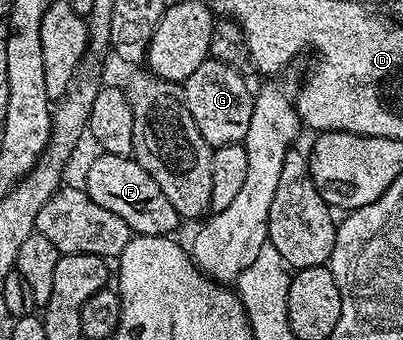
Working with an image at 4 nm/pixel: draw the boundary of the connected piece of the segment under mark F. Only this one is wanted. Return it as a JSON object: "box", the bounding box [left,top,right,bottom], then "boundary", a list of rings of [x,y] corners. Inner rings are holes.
{"box":[83,153,179,236],"boundary":[[[97,153],[85,171],[83,189],[95,205],[103,205],[103,209],[115,213],[115,217],[123,217],[133,235],[172,236],[179,224],[175,208],[171,201],[167,201],[163,189],[155,185],[155,177],[151,177],[151,173],[130,156]]]}

